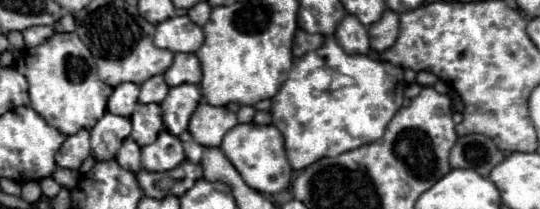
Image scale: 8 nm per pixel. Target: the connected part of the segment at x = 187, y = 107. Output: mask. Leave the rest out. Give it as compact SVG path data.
M180 84L176 88L170 88L166 100L160 104L162 106L162 120L164 126L170 134L180 136L188 132L188 122L194 112L194 108L200 102L200 88L194 84Z

